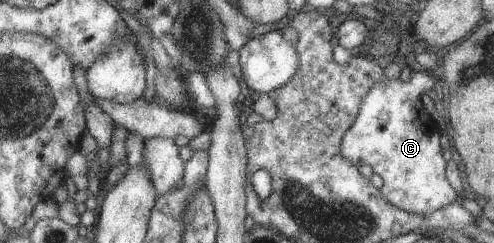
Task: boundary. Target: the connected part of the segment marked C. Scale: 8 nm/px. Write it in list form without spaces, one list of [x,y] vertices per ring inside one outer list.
[[[415,68],[408,81],[401,81],[399,78],[390,79],[384,75],[375,81],[362,98],[354,123],[342,134],[339,145],[339,152],[343,158],[350,160],[356,167],[369,165],[373,173],[381,177],[383,185],[379,190],[388,203],[395,208],[418,215],[443,208],[456,199],[456,188],[450,186],[444,176],[446,157],[443,156],[438,142],[443,131],[439,123],[424,110],[420,100],[420,91],[429,86],[426,82],[422,83],[422,79],[438,79],[438,77]]]

